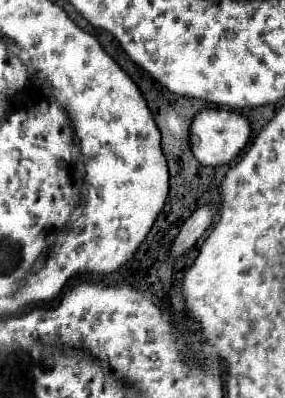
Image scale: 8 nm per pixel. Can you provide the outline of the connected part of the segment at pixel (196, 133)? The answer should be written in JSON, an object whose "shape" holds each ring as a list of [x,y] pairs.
{"shape":[[[204,109],[192,121],[190,147],[192,147],[194,157],[202,165],[218,167],[218,165],[226,165],[226,163],[236,159],[236,155],[246,147],[246,143],[250,139],[250,133],[252,133],[250,121],[244,115],[240,115],[236,111],[228,111],[228,109]]]}

